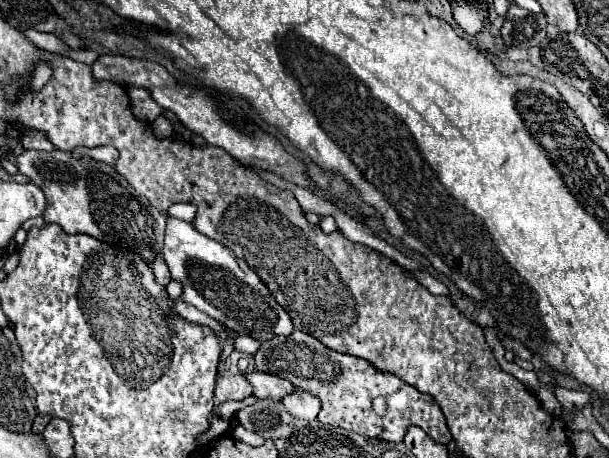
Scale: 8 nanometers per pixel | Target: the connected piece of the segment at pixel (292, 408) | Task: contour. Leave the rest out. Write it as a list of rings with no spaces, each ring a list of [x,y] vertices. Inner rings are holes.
[[[298,388],[294,394],[284,396],[282,404],[284,404],[286,412],[292,416],[318,416],[318,412],[320,412],[318,398],[304,390],[298,390]]]

